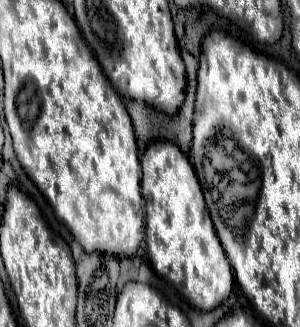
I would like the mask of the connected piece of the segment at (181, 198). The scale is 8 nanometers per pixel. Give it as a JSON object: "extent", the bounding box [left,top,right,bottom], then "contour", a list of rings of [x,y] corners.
{"extent":[141,141,233,311],"contour":[[[171,141],[151,142],[141,155],[141,189],[145,199],[145,237],[147,237],[147,257],[157,275],[165,277],[193,307],[201,311],[213,311],[221,305],[233,291],[233,271],[227,255],[215,235],[213,223],[207,210],[203,191],[195,179],[195,171],[187,155]]]}

